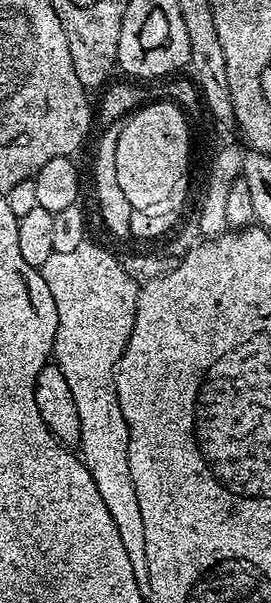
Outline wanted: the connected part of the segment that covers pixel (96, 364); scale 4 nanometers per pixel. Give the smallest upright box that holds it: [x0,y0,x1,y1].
[39,240,146,566]

